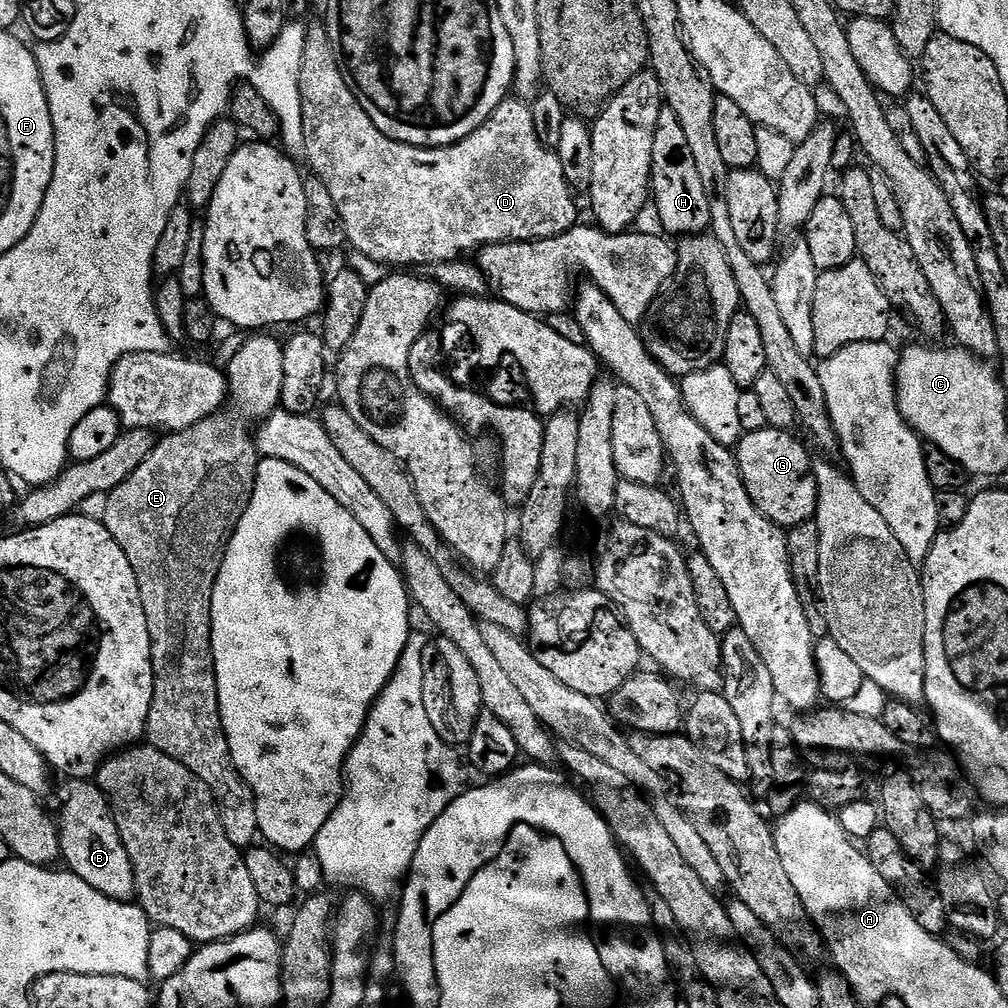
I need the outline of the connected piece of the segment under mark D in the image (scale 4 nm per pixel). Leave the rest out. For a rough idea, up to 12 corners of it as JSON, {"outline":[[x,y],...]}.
{"outline":[[323,23],[304,156],[347,243],[423,266],[577,227],[523,99],[415,148],[378,130]]}

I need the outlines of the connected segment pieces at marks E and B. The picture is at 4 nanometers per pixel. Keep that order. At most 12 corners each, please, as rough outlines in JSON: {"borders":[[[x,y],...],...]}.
{"borders":[[[249,335],[230,403],[161,435],[108,493],[152,639],[147,743],[257,843],[230,758],[212,595],[280,408],[284,344]],[[95,783],[60,788],[60,855],[98,894],[136,894],[134,866]]]}

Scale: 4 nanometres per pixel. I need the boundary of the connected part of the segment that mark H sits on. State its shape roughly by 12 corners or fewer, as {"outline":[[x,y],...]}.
{"outline":[[674,110],[654,130],[650,196],[669,237],[711,229]]}

